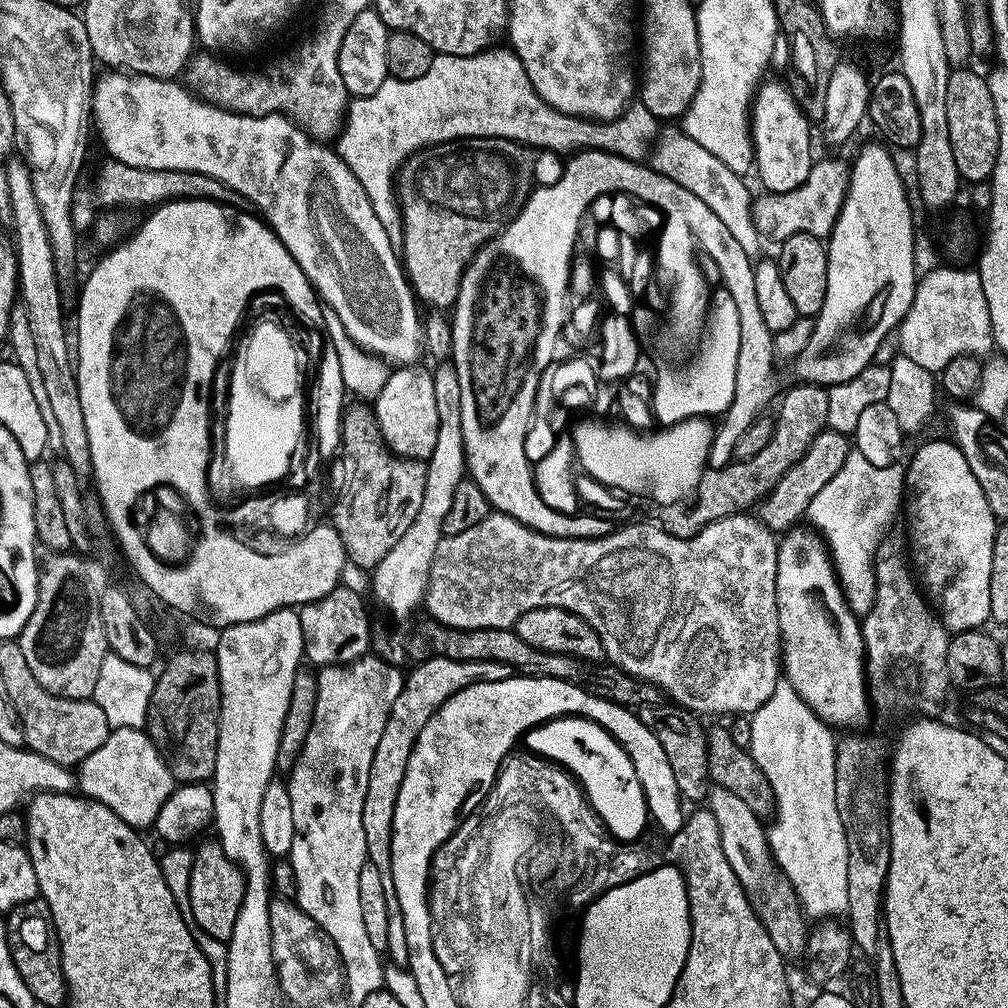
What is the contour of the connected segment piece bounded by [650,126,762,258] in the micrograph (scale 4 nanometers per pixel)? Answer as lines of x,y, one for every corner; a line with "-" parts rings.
661,127
660,136
653,144
650,153
650,167
660,176
670,178
670,182
678,182
678,186
682,186
682,190
690,190
690,194
694,194
694,198
706,202
706,206
710,206
710,210
714,210
714,214
718,214
718,218
726,226
726,230
730,230
730,234
734,234
738,246
742,246
742,250
746,250
748,256
756,258
761,255
759,252
762,237
752,217
754,195
752,196
751,190
748,189
749,181
743,176
734,174
734,170
730,170
730,166
726,166
726,162
722,162
722,158
714,158
714,154
710,154
710,150
698,146
698,142
694,142
694,138
690,138
684,133
683,127

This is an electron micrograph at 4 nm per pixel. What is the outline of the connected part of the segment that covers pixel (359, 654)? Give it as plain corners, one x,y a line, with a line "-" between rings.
341,586
326,598
315,600
299,609
304,635
304,655
307,663
317,664
317,669
342,668
359,664
370,652
374,640
372,620
364,600
352,588

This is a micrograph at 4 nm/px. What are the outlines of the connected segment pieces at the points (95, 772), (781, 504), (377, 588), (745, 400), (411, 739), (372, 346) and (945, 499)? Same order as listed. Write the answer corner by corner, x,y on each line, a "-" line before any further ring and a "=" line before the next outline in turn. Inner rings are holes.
117,728
98,754
90,754
78,766
78,788
87,799
106,805
122,822
137,830
151,829
167,800
178,785
166,766
158,746
147,731
138,728
=
825,430
815,439
807,454
791,468
785,478
782,478
782,482
778,484
771,495
761,501
758,508
760,522
777,534
791,531
797,525
796,522
805,519
814,498
838,476
851,451
852,444
847,435
=
451,362
437,363
432,372
434,394
438,397
438,446
427,460
426,498
422,498
422,510
414,518
414,526
406,530
406,538
398,542
390,555
374,570
372,592
376,600
396,620
408,620
416,611
425,607
428,587
434,570
434,558
438,546
445,538
446,517
458,486
466,478
468,459
462,434
462,382
458,382
458,370
=
727,288
734,296
740,318
744,318
746,324
746,354
740,354
738,360
737,382
739,388
735,391
733,405
729,407
716,428
716,437
712,443
712,449
708,455
709,465
717,468
726,468
734,461
734,450
737,449
738,442
746,434
756,420
760,419
765,413
764,407
771,400
775,390
776,382
774,380
774,362
776,355
773,350
774,334
763,321
762,310
759,309
758,296
753,288
-
744,372
748,378
748,384
744,384
-
721,423
721,424
720,424
=
429,658
417,664
407,673
402,694
390,710
386,730
382,733
382,742
378,742
378,752
374,754
374,764
370,766
370,786
366,786
366,810
362,810
362,826
366,826
366,850
368,862
380,871
386,906
390,910
390,938
387,955
391,963
401,966
408,962
408,935
402,902
398,902
398,890
394,886
394,818
398,810
398,794
410,766
410,758
422,738
422,730
430,726
430,718
462,690
486,682
502,682
513,679
512,668
498,662
454,662
447,658
-
412,672
412,673
411,673
-
392,956
392,957
391,957
=
112,70
107,74
109,76
101,75
94,85
92,110
98,140
104,143
105,150
109,152
107,155
111,159
126,166
134,166
138,170
154,170
155,172
178,170
179,172
206,174
218,182
222,182
224,187
242,194
244,201
249,205
253,204
251,207
263,217
268,227
286,246
286,250
294,258
294,262
298,262
298,266
306,274
306,278
311,282
312,289
320,297
325,309
338,314
338,318
342,318
342,326
346,326
346,332
350,334
350,338
359,348
363,348
371,356
380,357
389,366
412,366
419,361
416,359
419,358
420,352
422,356
424,348
424,326
416,294
412,290
412,285
408,283
404,265
398,255
397,245
393,244
390,234
386,234
378,214
374,214
374,206
370,206
370,198
366,194
366,190
362,190
362,182
358,182
358,178
354,178
354,174
346,166
339,151
332,149
331,152
328,149
331,147
327,143
313,140
304,129
297,128
287,116
243,116
237,112
228,112
225,108
218,108
214,104
206,103
205,100
189,91
183,83
180,85
180,82
154,80
147,76
129,74
123,70
=
951,439
932,440
913,454
912,465
906,468
906,516
907,512
912,548
916,551
915,567
924,568
923,587
938,605
945,628
952,634
983,629
984,623
992,619
990,578
998,521
990,510
990,502
986,502
986,494
982,494
978,478
974,478
974,470
970,470
970,462
966,462
966,454

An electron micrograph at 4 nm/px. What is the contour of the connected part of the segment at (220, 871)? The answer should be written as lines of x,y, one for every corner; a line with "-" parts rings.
219,841
204,843
195,851
192,878
190,882
191,917
197,922
199,931
212,938
229,942
237,925
242,902
245,901
244,872
229,857

